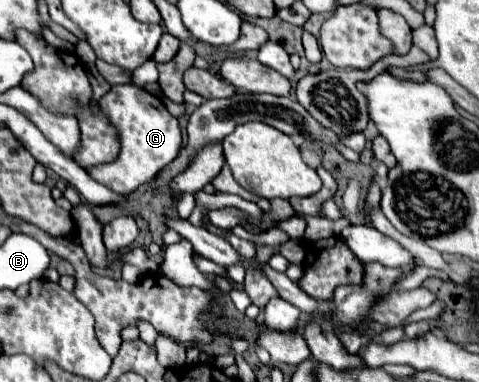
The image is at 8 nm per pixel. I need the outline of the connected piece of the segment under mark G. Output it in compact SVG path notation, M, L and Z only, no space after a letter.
M112 86L108 94L100 98L100 106L112 118L112 124L120 132L122 152L116 162L98 166L96 170L88 170L92 178L104 182L116 194L130 194L138 186L148 184L164 166L168 166L180 152L182 134L178 120L166 110L160 98L152 96L144 88L138 86Z

